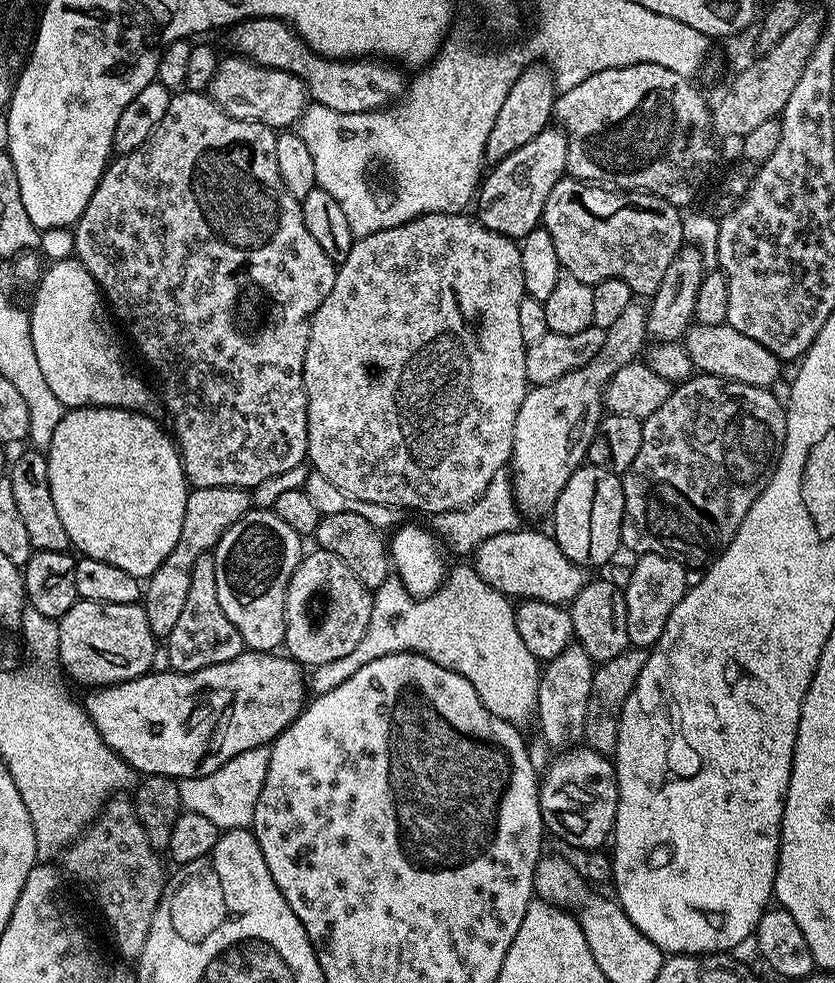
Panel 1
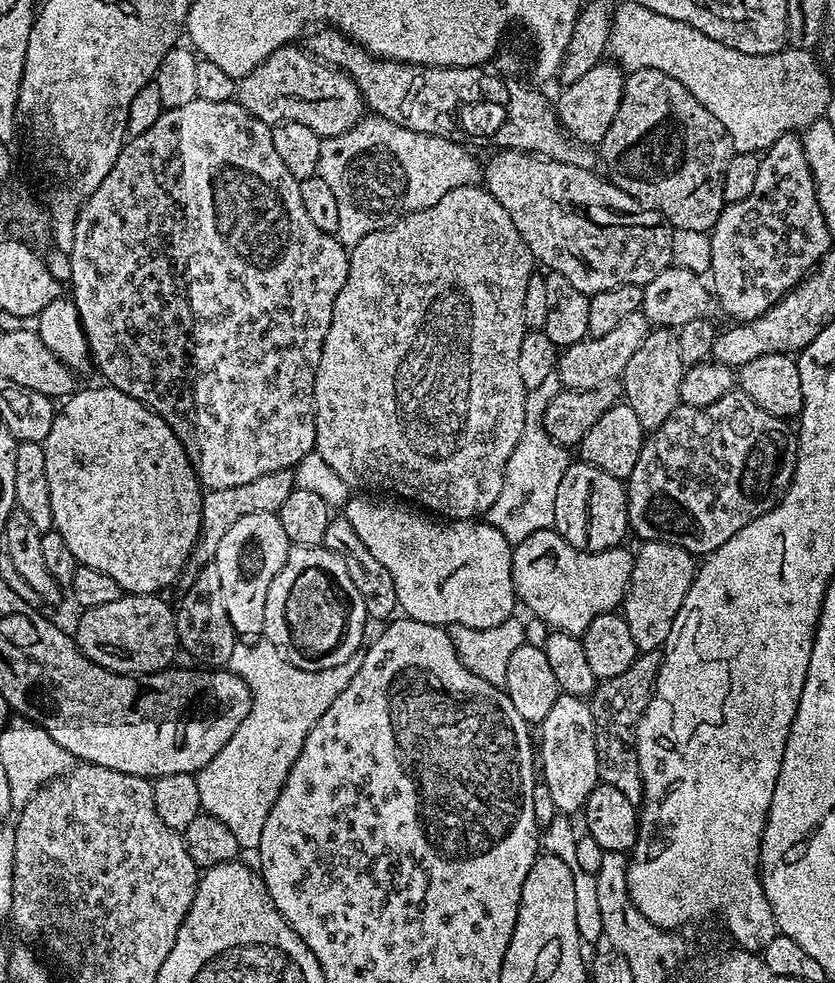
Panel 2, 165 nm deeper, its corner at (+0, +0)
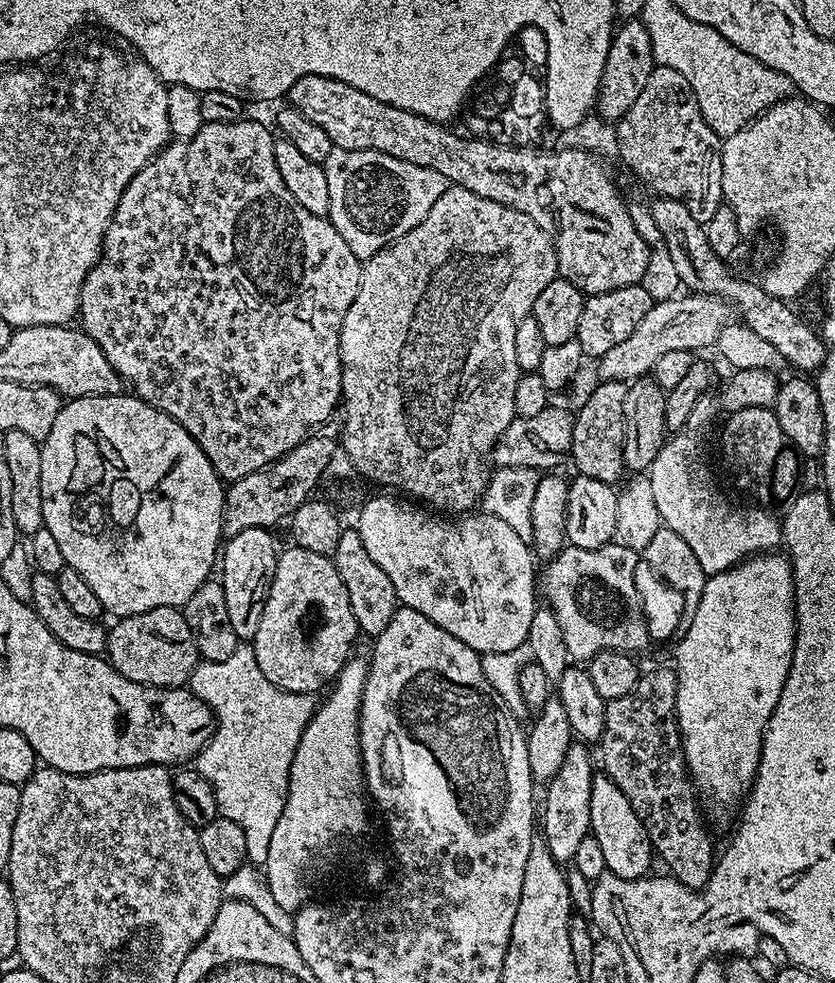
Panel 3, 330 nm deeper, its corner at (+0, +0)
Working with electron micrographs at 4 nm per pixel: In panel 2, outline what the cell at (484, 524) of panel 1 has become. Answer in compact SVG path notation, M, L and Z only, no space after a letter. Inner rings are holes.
M556 371L550 373L539 386L527 389L522 438L518 438L518 446L514 446L514 454L510 454L506 462L502 490L486 514L487 523L492 524L494 530L500 530L513 546L530 538L530 534L554 525L554 501L558 498L558 485L562 482L562 474L566 474L570 457L565 445L554 443L550 434L546 434L544 415L546 406L550 406L550 402L561 391L560 376Z

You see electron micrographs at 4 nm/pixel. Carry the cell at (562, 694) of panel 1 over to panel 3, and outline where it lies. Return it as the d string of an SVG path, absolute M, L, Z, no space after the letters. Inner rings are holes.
M573 742L571 746L566 750L566 758L562 762L562 766L558 766L558 774L554 774L554 778L547 781L546 788L548 788L548 797L544 800L544 844L543 847L551 854L553 859L557 861L561 866L567 865L574 858L574 853L578 850L578 845L582 842L582 838L586 838L590 835L592 827L590 826L590 790L592 789L592 778L594 775L594 769L592 769L592 760L594 764L594 756L588 752L589 749L585 747L583 743Z

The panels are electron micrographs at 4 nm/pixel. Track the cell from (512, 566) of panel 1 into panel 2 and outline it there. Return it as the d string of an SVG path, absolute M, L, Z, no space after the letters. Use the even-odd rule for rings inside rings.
M552 528L538 530L512 550L512 581L516 599L549 629L583 637L586 626L590 626L598 614L617 611L623 605L633 559L633 553L627 552L624 546L601 552L584 552L566 542Z

